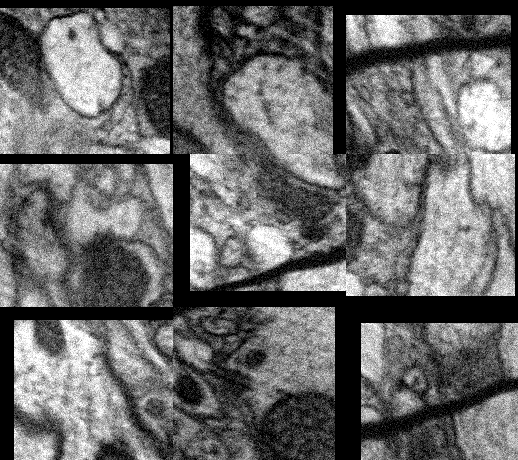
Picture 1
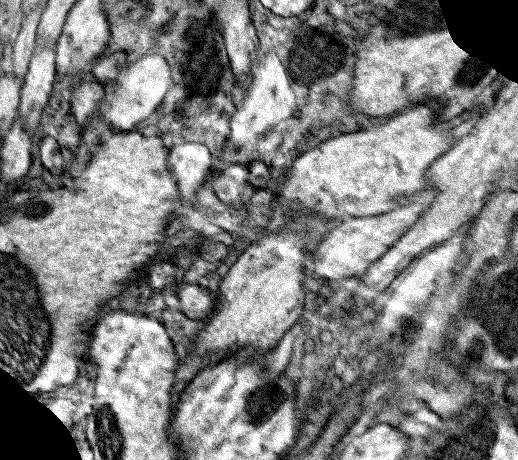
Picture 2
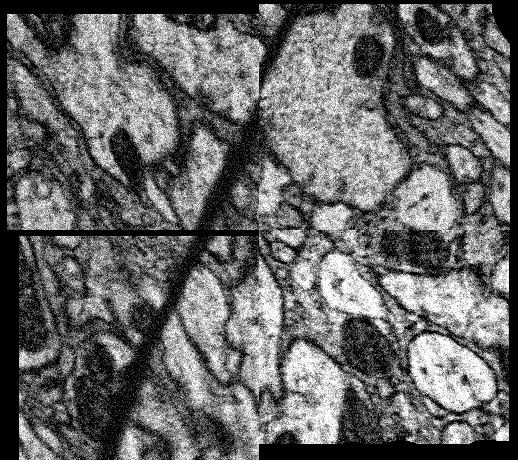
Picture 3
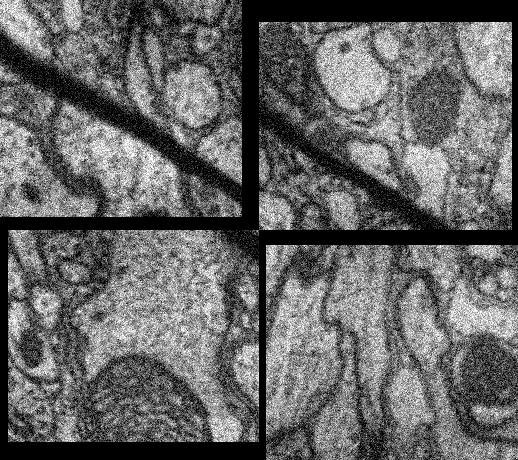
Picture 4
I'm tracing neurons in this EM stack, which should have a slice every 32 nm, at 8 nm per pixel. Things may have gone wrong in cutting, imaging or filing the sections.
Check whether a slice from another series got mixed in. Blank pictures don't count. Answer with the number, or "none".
none

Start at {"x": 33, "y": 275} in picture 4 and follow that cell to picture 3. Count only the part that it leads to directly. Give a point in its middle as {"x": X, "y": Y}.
{"x": 501, "y": 142}

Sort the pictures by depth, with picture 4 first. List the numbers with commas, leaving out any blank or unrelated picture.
4, 1, 2, 3

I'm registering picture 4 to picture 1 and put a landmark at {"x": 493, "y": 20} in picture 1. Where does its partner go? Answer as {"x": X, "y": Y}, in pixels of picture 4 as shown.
{"x": 509, "y": 430}

